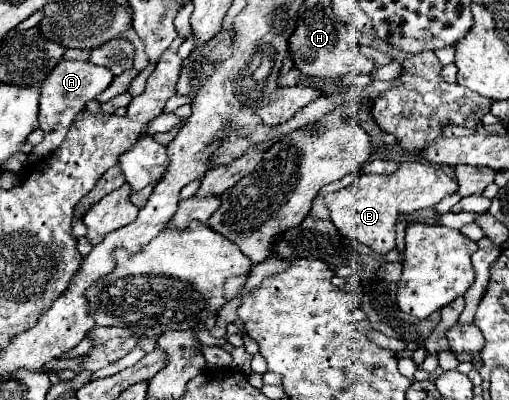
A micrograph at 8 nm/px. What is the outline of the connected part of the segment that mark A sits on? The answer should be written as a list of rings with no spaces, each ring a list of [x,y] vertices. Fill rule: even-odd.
[[[64,60],[64,62],[60,62],[42,84],[38,122],[40,122],[40,128],[44,130],[46,146],[40,146],[40,144],[34,146],[32,154],[36,154],[38,158],[46,158],[48,154],[52,154],[60,146],[60,142],[64,140],[74,118],[86,108],[86,102],[94,100],[100,92],[104,92],[110,86],[112,78],[114,76],[108,68],[94,66],[90,62],[84,62],[84,60],[74,60],[74,62]]]

